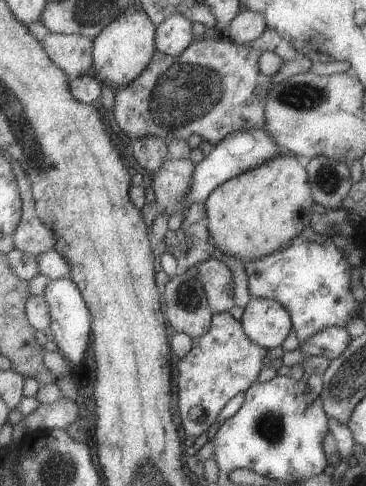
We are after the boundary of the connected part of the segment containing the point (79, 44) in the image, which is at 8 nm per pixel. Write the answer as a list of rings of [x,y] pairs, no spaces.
[[[47,33],[40,42],[49,60],[56,64],[69,78],[89,70],[92,60],[91,39],[81,35]]]

